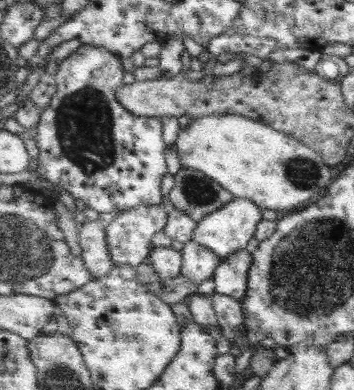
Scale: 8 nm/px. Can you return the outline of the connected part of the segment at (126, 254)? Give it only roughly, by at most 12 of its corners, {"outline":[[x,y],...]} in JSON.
{"outline":[[162,204],[120,212],[106,225],[116,267],[147,263],[167,226]]}

